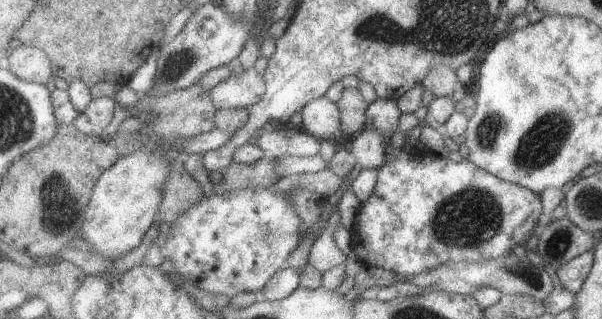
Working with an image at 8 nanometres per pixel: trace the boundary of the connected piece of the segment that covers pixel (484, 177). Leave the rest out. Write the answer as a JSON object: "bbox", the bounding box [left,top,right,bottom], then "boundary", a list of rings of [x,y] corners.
{"bbox":[352,146,543,279],"boundary":[[[388,146],[387,161],[381,168],[379,185],[376,187],[376,193],[370,197],[370,200],[367,203],[362,204],[362,210],[359,213],[361,221],[359,225],[357,225],[358,227],[354,233],[352,233],[352,244],[363,265],[384,268],[385,270],[395,272],[398,275],[398,278],[405,279],[408,275],[414,276],[423,272],[428,272],[448,261],[476,262],[481,261],[482,259],[486,260],[508,256],[512,253],[511,250],[514,244],[526,245],[534,231],[534,227],[536,227],[536,224],[538,223],[542,208],[543,205],[540,196],[532,194],[528,189],[520,188],[518,185],[506,182],[505,180],[478,168],[467,158],[460,163],[456,163],[448,158],[442,158],[431,152],[414,153],[414,155],[412,155],[412,153],[408,151],[408,148],[392,149]]]}

